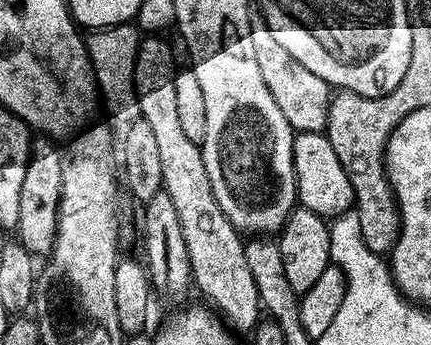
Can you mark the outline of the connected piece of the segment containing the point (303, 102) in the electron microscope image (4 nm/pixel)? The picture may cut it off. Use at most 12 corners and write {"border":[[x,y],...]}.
{"border":[[260,16],[250,40],[262,81],[293,131],[321,133],[333,91]]}

